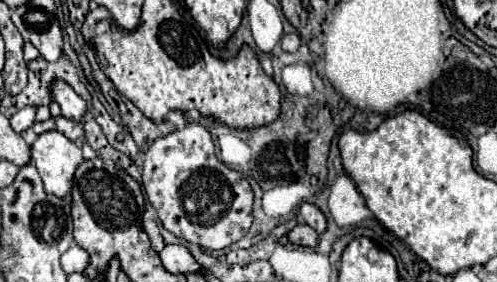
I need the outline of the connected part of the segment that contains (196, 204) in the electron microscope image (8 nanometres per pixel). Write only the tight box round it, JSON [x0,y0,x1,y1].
[143,123,253,249]

